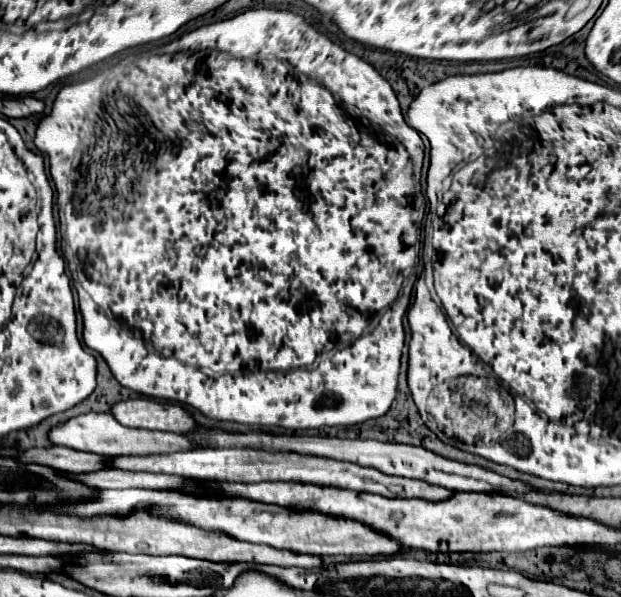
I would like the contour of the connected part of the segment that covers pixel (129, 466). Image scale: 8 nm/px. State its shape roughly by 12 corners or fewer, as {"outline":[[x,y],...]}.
{"outline":[[194,447],[110,469],[216,481],[300,481],[444,501],[450,489],[356,463]]}

